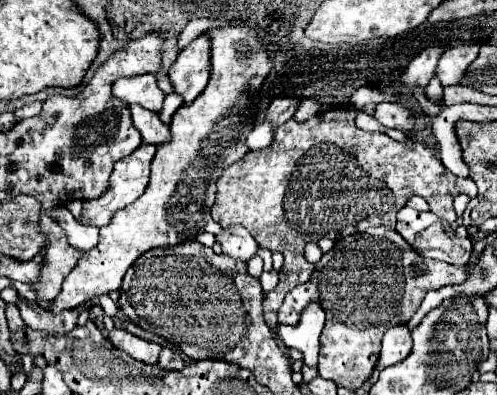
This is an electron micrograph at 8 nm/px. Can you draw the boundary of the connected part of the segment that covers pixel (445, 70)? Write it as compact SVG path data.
M471 44L471 46L455 46L455 48L449 48L441 58L439 58L439 64L437 64L437 72L435 76L439 78L441 86L447 88L447 86L457 86L465 74L465 70L469 68L469 64L477 58L477 52L479 52L479 46Z

